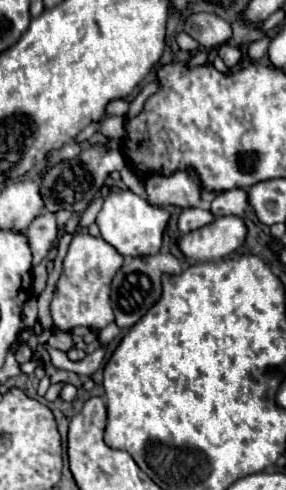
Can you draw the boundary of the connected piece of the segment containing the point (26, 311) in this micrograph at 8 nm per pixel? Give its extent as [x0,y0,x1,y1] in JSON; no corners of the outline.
[22,297,38,330]

